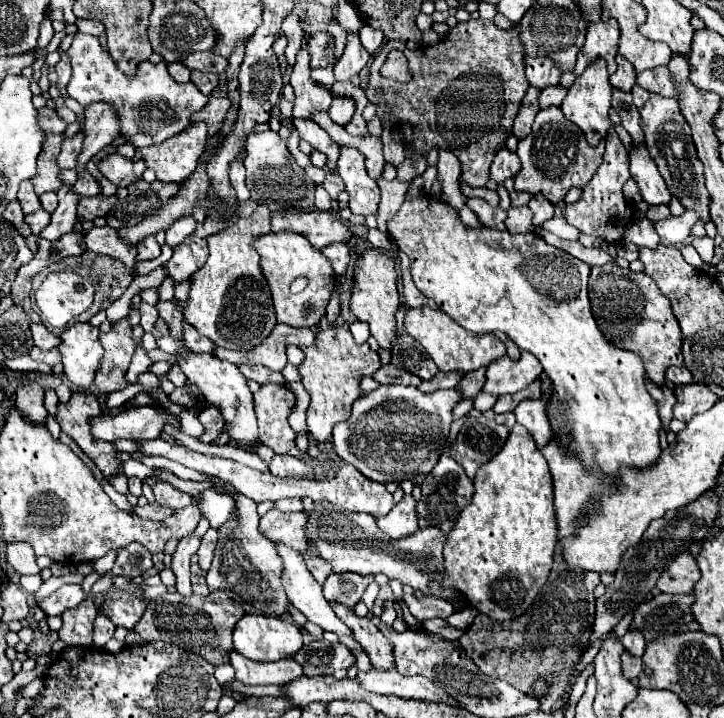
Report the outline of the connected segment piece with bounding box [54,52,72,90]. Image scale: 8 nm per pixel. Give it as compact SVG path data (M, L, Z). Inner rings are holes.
M62 52L62 60L54 66L56 74L58 74L58 82L56 82L56 88L62 90L66 88L66 84L70 82L70 76L72 76L72 70L70 70L70 60L66 58L66 52Z

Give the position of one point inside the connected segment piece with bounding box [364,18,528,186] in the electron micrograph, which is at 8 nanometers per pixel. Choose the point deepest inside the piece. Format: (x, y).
(465, 92)

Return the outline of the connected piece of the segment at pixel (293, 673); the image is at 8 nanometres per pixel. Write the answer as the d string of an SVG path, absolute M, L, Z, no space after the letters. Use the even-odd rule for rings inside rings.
M236 650L230 652L230 664L234 668L234 678L246 686L266 686L266 684L288 684L302 676L302 666L288 660L278 662L254 662L238 654Z

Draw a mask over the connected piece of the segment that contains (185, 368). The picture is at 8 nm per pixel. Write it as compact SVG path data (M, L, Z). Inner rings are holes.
M170 334L156 338L156 348L160 348L162 352L166 352L170 356L176 356L176 364L186 374L186 378L200 390L200 394L204 394L208 404L214 404L220 408L224 420L230 424L230 440L232 442L240 442L246 446L258 444L258 424L256 424L254 408L252 408L252 392L246 384L246 378L238 370L238 366L234 366L226 360L218 360L210 354L194 354L192 350L184 348Z

